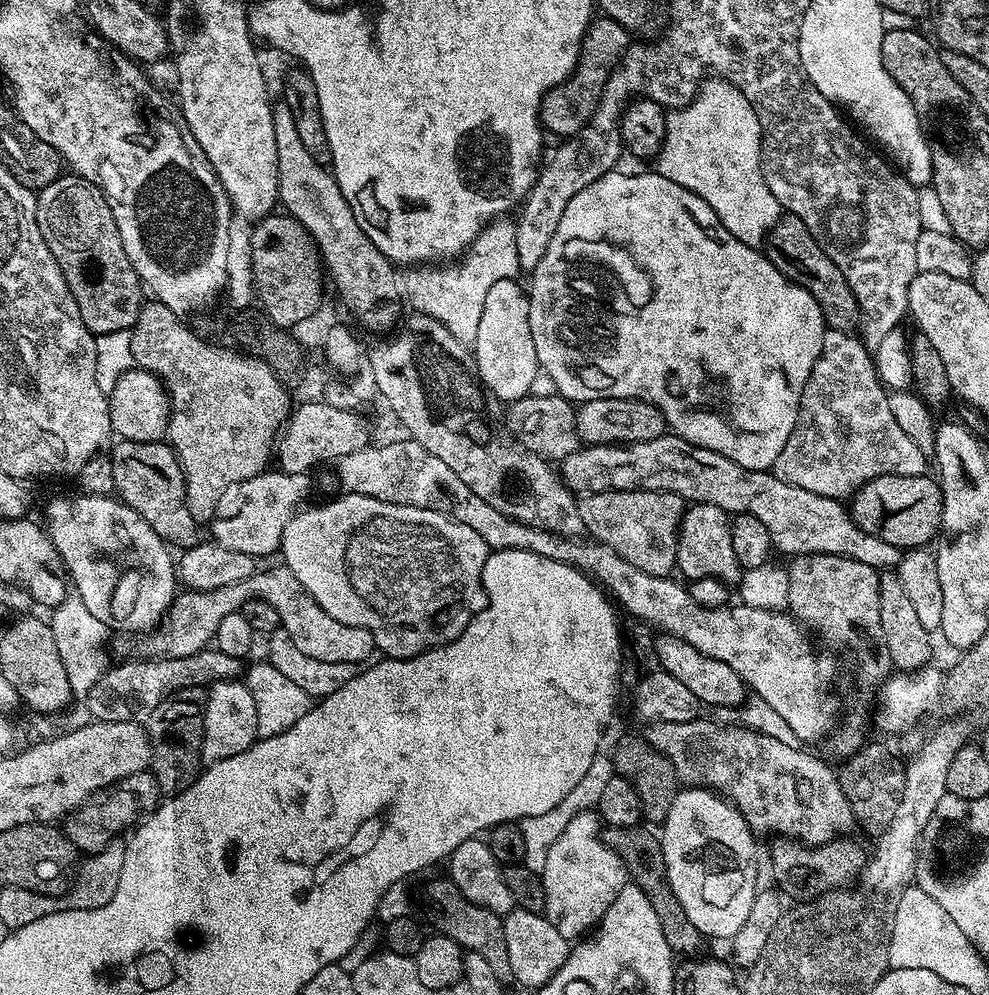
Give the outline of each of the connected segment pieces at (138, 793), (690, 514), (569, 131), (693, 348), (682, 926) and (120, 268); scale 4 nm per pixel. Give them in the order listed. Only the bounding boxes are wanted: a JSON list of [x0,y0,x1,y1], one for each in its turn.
[[62,771,161,853],[676,503,742,586],[540,18,630,138],[526,170,824,472],[602,826,702,958],[35,173,144,330]]

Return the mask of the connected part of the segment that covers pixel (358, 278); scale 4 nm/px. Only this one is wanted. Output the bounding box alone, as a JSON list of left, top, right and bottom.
[272,102,402,334]

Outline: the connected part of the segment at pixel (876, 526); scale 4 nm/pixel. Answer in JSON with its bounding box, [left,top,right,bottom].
[850,474,944,550]

